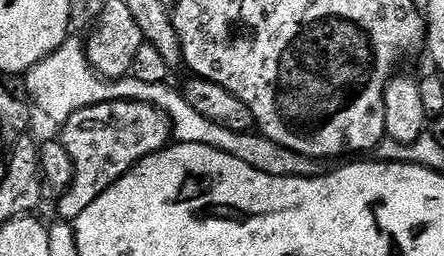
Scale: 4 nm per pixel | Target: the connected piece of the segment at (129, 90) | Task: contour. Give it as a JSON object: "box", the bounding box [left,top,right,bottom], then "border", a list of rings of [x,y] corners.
{"box":[24,39,323,177],"border":[[[66,39],[50,57],[44,57],[42,61],[24,74],[24,92],[28,100],[35,106],[36,112],[45,117],[50,117],[56,123],[63,123],[71,119],[71,115],[80,109],[86,109],[99,103],[108,101],[142,101],[148,105],[154,105],[159,111],[163,111],[169,117],[169,124],[173,127],[172,140],[186,145],[206,145],[212,149],[223,151],[235,159],[243,159],[255,171],[263,171],[267,175],[279,175],[280,177],[315,177],[322,172],[323,166],[320,160],[291,151],[287,147],[281,147],[279,143],[271,143],[271,139],[262,137],[256,131],[240,133],[231,131],[227,127],[219,127],[219,123],[211,123],[187,99],[181,94],[180,88],[169,83],[142,83],[131,75],[110,79],[102,77],[95,72],[89,61],[85,58],[84,44],[79,40]]]}

